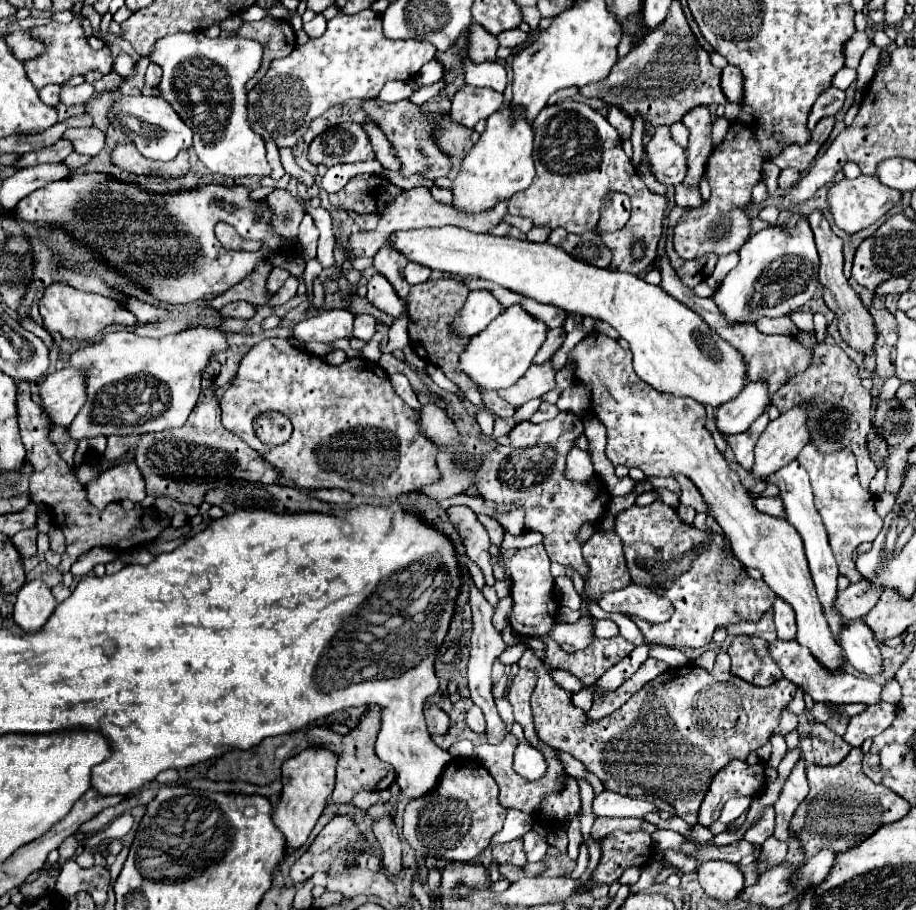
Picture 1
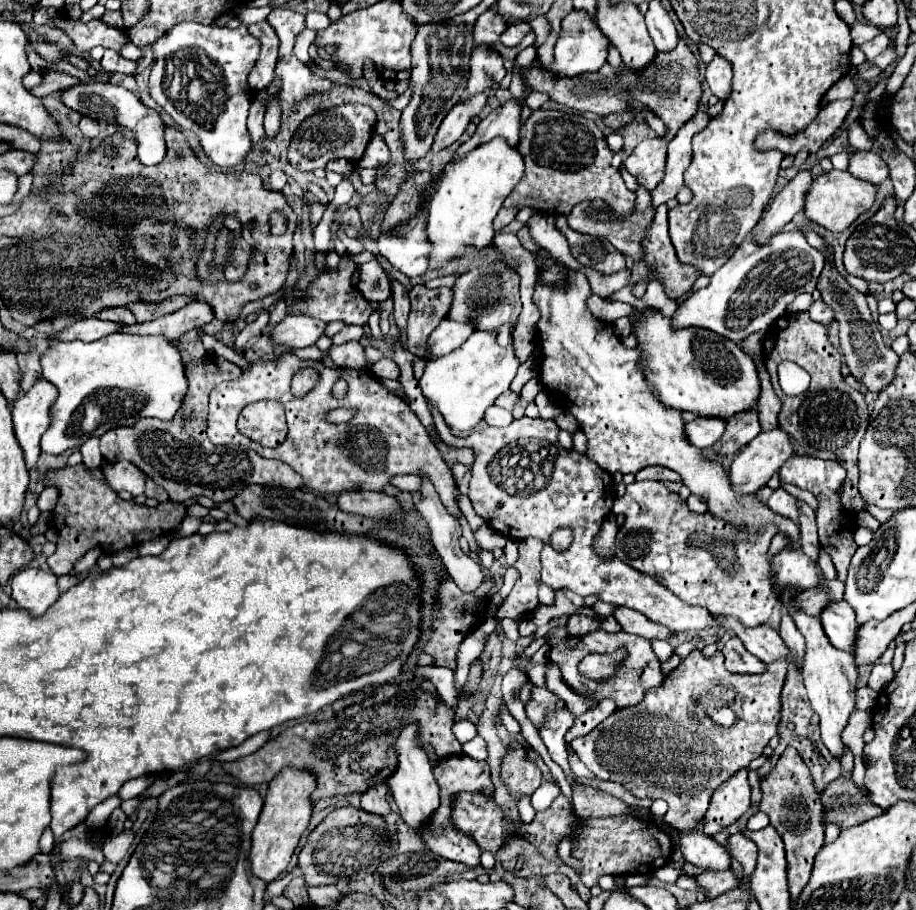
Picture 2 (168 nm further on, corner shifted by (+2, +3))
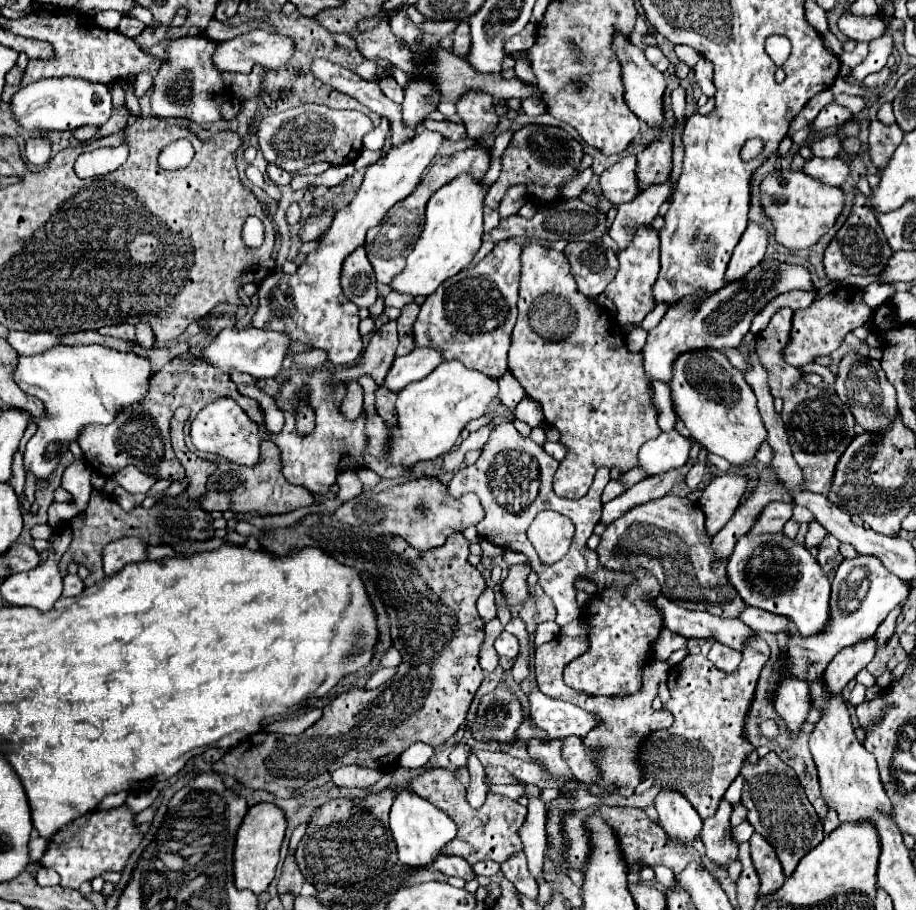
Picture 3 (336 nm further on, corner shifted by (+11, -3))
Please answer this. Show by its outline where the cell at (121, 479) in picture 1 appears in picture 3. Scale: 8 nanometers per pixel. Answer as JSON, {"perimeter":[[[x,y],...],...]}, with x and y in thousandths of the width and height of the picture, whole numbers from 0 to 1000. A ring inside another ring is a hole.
{"perimeter":[[[136,512],[134,516],[126,519],[121,523],[121,527],[126,527],[141,543],[160,543],[163,536],[169,532],[169,525],[165,525],[163,521],[152,519],[147,512]]]}

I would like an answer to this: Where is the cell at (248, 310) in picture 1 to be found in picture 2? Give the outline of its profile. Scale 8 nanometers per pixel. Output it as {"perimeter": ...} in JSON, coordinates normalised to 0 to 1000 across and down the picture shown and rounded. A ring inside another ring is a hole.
{"perimeter":[[[207,332],[201,338],[179,347],[179,349],[170,349],[157,356],[146,356],[146,358],[135,358],[131,365],[138,367],[162,367],[162,369],[179,369],[181,374],[194,374],[199,367],[223,358],[225,354],[229,354],[234,349],[231,338],[227,334],[221,332]]]}

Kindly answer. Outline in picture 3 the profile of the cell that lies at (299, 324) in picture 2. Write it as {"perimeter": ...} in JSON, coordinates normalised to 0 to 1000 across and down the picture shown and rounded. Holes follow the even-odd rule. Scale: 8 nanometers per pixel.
{"perimeter":[[[267,360],[267,363],[241,363],[239,369],[219,387],[219,393],[228,400],[237,402],[243,409],[250,409],[252,404],[261,409],[270,409],[278,415],[300,415],[309,393],[313,391],[313,385],[318,380],[316,367],[298,365],[298,363],[283,363],[283,360]]]}

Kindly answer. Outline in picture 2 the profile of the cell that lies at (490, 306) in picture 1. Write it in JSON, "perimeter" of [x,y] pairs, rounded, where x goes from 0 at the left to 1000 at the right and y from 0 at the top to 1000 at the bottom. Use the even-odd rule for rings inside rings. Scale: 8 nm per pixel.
{"perimeter":[[[485,349],[467,371],[469,391],[480,393],[480,391],[491,389],[493,385],[502,382],[515,365],[517,365],[517,360],[511,354],[496,354],[496,352]]]}

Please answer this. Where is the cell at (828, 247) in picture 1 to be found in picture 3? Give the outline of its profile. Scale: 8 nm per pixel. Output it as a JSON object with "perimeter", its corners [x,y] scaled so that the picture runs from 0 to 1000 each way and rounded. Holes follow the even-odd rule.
{"perimeter":[[[933,385],[925,387],[916,398],[916,407],[914,407],[912,415],[914,415],[912,429],[914,429],[916,437],[929,448],[936,466],[944,475],[964,473],[964,468],[968,468],[968,464],[973,464],[973,455],[977,455],[977,451],[979,451],[979,437],[977,437],[977,426],[964,411],[960,396],[953,398],[949,393],[942,393]]]}

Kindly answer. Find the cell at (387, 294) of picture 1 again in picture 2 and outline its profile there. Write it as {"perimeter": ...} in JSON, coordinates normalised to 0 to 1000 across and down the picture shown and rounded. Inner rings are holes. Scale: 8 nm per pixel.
{"perimeter":[[[397,288],[391,292],[391,310],[393,310],[393,323],[404,330],[404,332],[419,332],[426,325],[426,308],[424,301],[419,299],[419,295],[410,288]]]}

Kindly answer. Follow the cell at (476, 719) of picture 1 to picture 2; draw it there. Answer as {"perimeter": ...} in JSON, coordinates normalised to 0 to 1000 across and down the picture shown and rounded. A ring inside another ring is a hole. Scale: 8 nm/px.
{"perimeter":[[[524,809],[515,811],[515,813],[509,815],[504,822],[507,822],[507,829],[511,829],[511,831],[515,831],[515,833],[520,833],[520,835],[531,835],[531,831],[533,831],[531,818],[528,818],[528,813],[526,813]]]}

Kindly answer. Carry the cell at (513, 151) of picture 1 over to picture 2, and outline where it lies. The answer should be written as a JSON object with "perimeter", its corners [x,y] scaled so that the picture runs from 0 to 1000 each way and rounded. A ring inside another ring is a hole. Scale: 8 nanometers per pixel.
{"perimeter":[[[539,152],[533,158],[511,167],[507,176],[493,178],[485,185],[485,198],[467,224],[467,264],[474,273],[467,279],[467,297],[480,297],[493,286],[502,286],[515,273],[524,275],[539,262],[537,242],[550,224],[550,218],[559,211],[572,191],[572,176],[563,163],[557,163],[552,154]]]}

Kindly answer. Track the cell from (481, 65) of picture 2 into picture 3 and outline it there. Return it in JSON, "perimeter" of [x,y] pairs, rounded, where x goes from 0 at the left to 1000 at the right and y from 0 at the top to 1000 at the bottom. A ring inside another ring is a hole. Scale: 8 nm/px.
{"perimeter":[[[512,99],[499,112],[499,125],[508,134],[510,147],[514,152],[525,152],[543,138],[543,125],[538,121],[536,103]]]}

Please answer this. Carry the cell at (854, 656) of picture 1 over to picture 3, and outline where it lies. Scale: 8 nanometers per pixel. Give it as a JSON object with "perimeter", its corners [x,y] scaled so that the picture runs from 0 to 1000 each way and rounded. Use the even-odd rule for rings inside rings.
{"perimeter":[[[853,585],[833,587],[824,591],[809,589],[796,613],[794,626],[796,637],[807,648],[807,655],[816,662],[816,666],[824,666],[864,679],[866,688],[870,688],[870,692],[879,701],[901,695],[907,681],[907,640],[903,637],[892,615],[870,593],[857,591]]]}

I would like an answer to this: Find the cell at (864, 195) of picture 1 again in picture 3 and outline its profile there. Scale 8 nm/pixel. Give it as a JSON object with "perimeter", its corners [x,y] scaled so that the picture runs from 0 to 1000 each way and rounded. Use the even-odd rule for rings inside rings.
{"perimeter":[[[846,187],[831,200],[831,224],[835,226],[837,237],[846,244],[846,262],[864,275],[888,270],[901,259],[914,244],[920,233],[922,213],[918,207],[898,202],[883,191],[866,187]]]}

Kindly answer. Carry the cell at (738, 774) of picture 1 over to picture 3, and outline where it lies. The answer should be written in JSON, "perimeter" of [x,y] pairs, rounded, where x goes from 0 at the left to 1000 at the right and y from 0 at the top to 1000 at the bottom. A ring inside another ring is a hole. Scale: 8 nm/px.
{"perimeter":[[[789,877],[785,881],[781,897],[767,901],[767,912],[765,912],[765,923],[770,927],[772,941],[789,952],[798,943],[805,943],[805,925],[798,921],[798,908],[796,908],[798,892],[800,886]]]}

